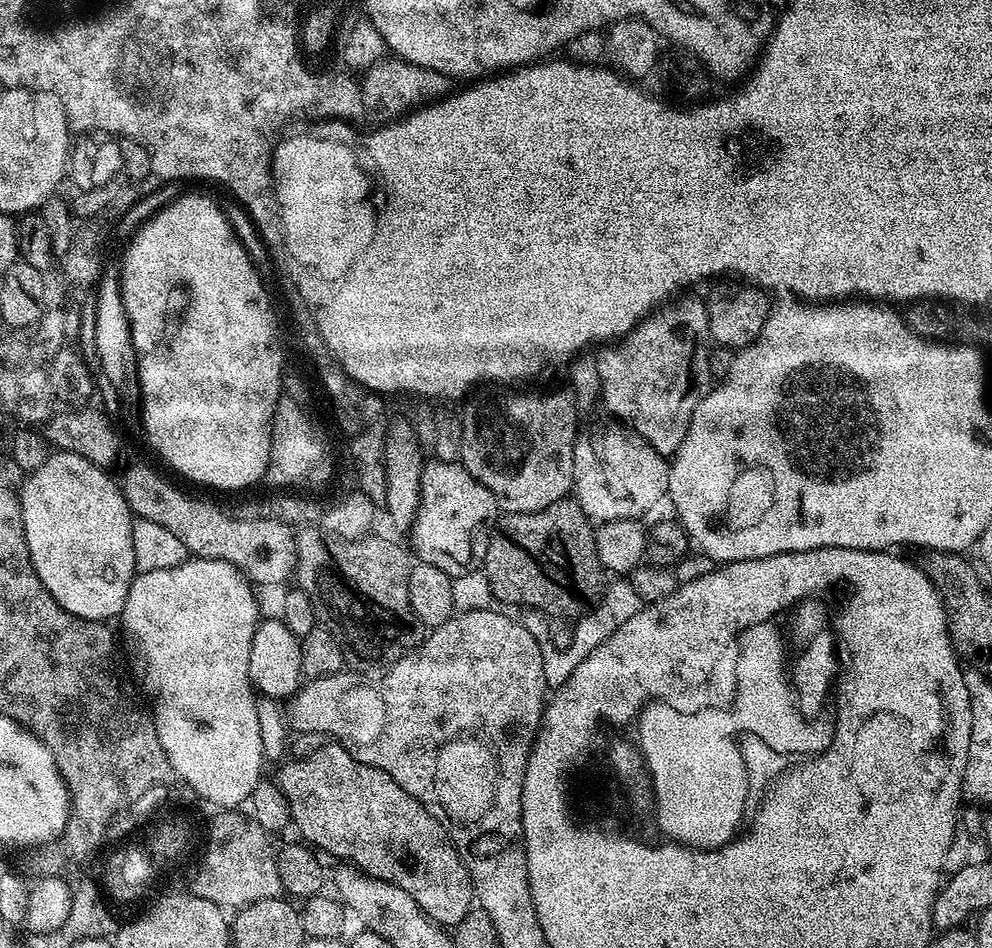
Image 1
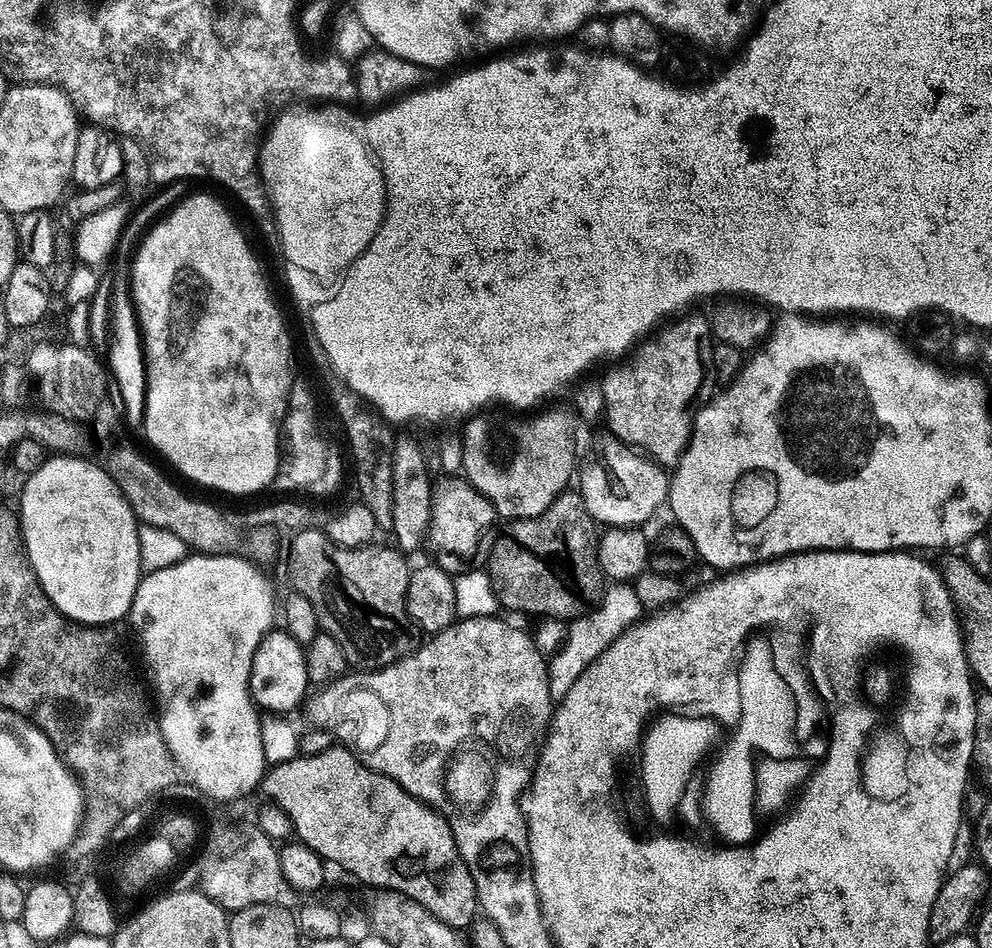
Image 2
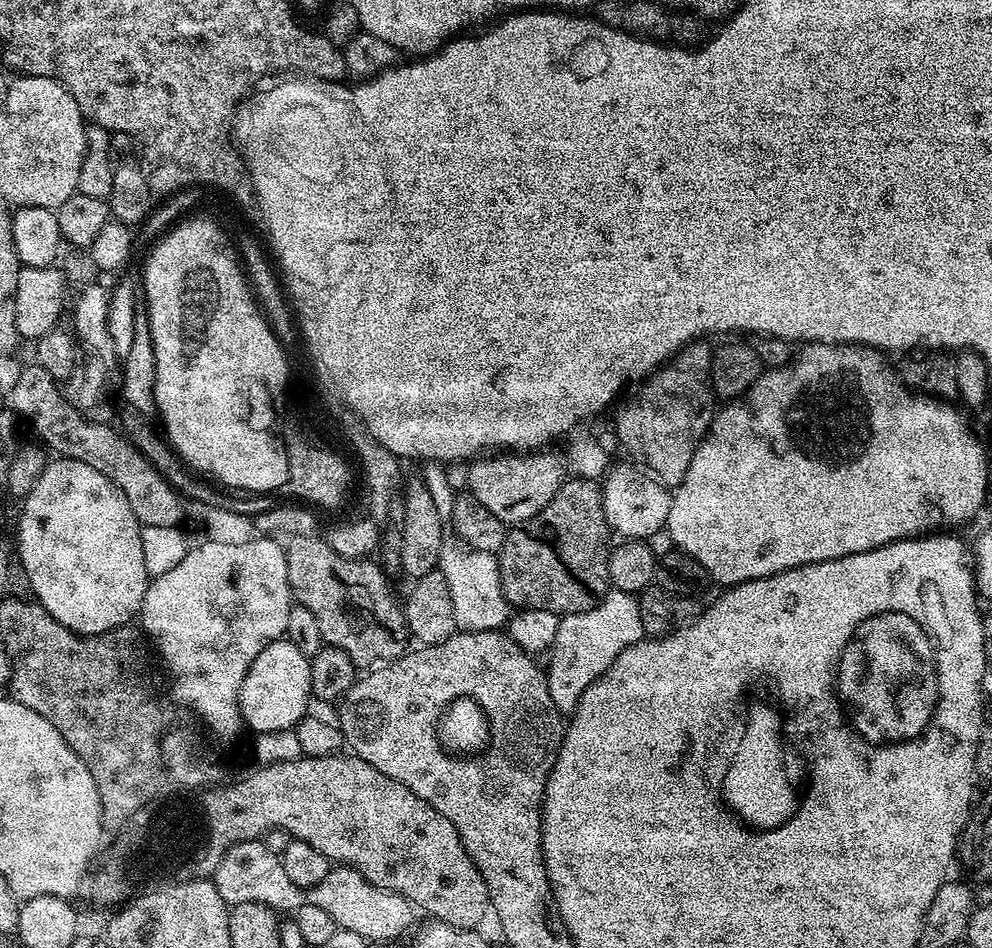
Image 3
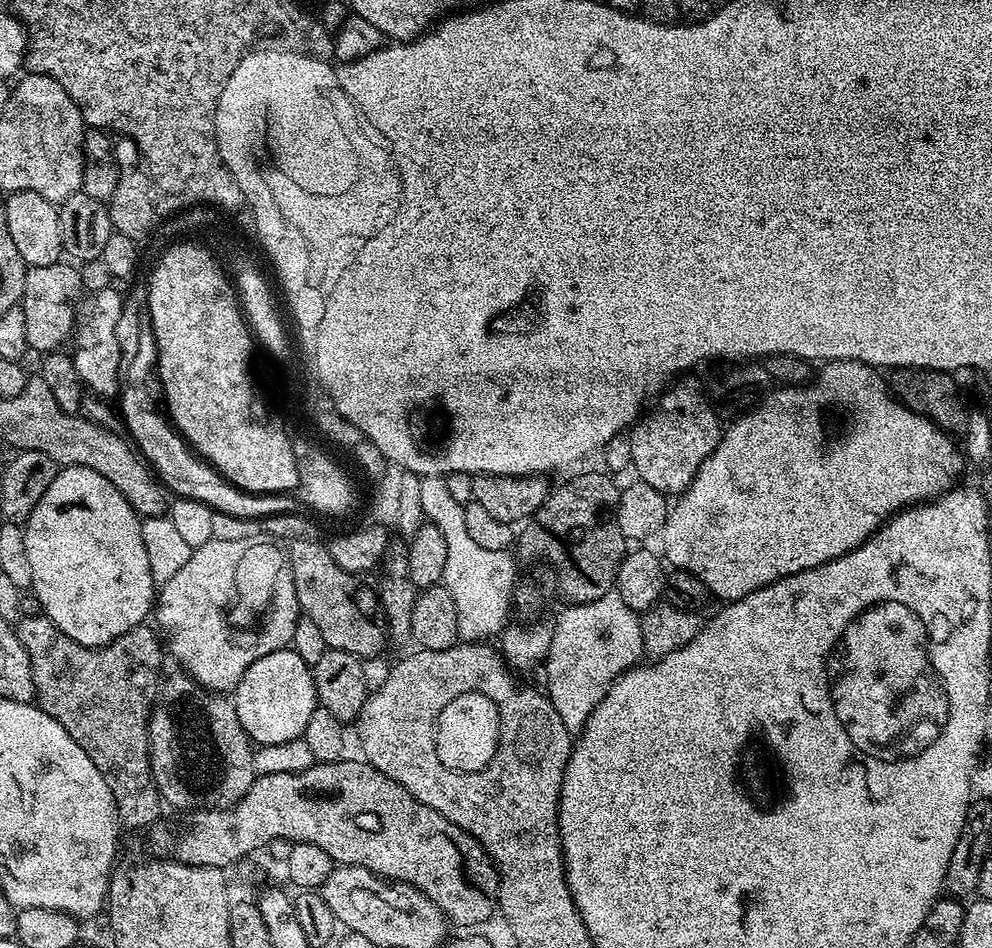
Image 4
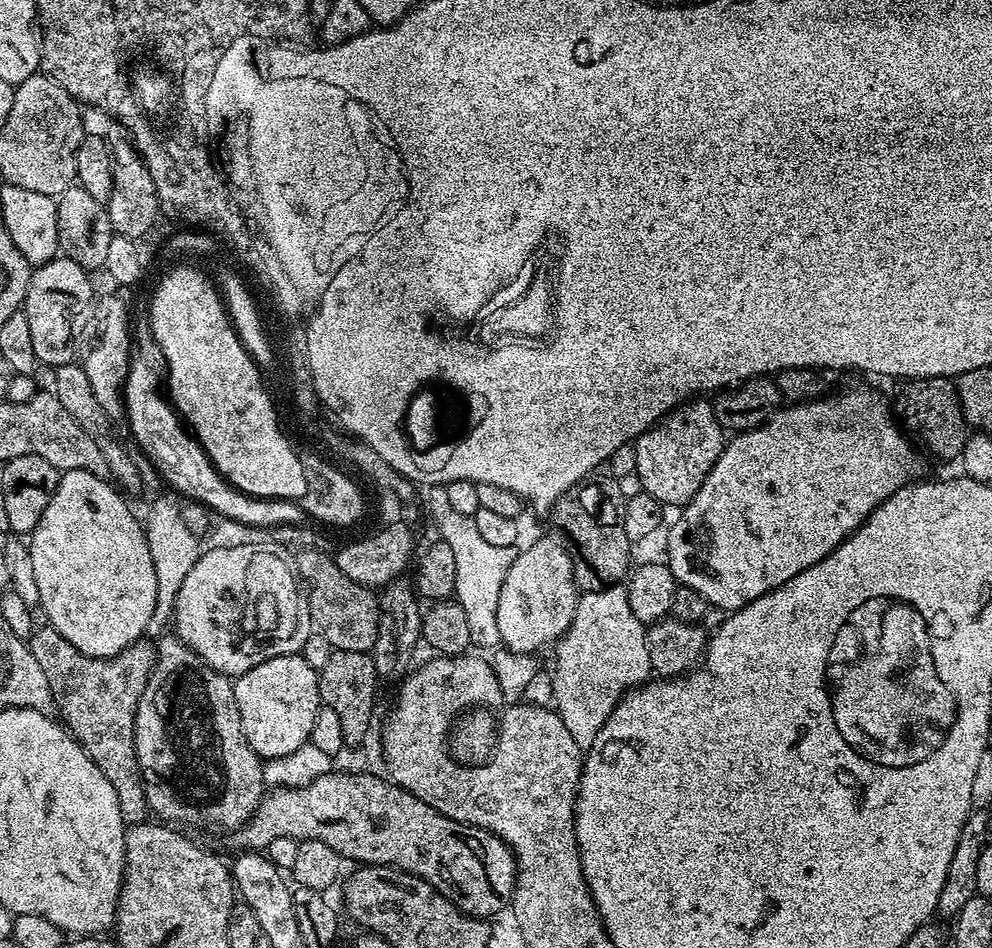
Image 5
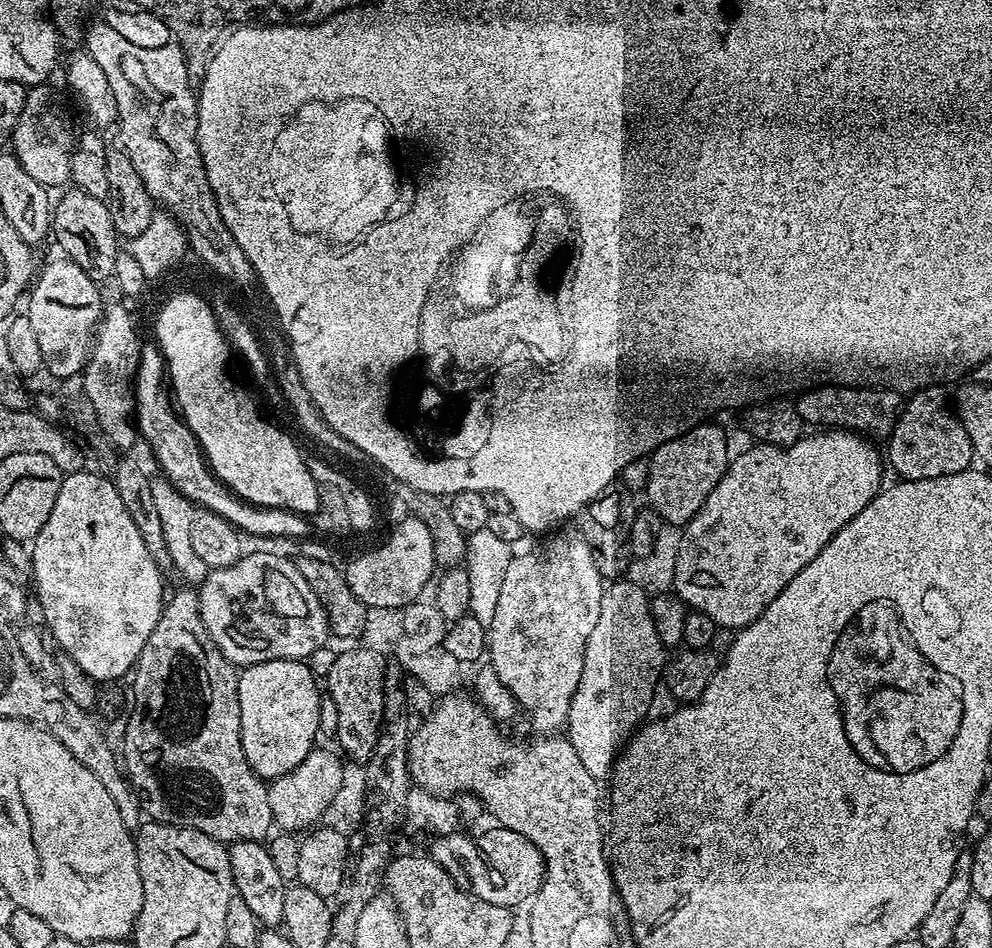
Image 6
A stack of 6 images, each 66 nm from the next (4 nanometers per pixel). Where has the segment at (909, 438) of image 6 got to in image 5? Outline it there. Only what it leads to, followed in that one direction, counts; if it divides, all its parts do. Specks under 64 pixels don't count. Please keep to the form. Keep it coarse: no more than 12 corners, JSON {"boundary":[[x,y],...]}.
{"boundary":[[904,380],[894,412],[938,459],[970,435],[957,381]]}

